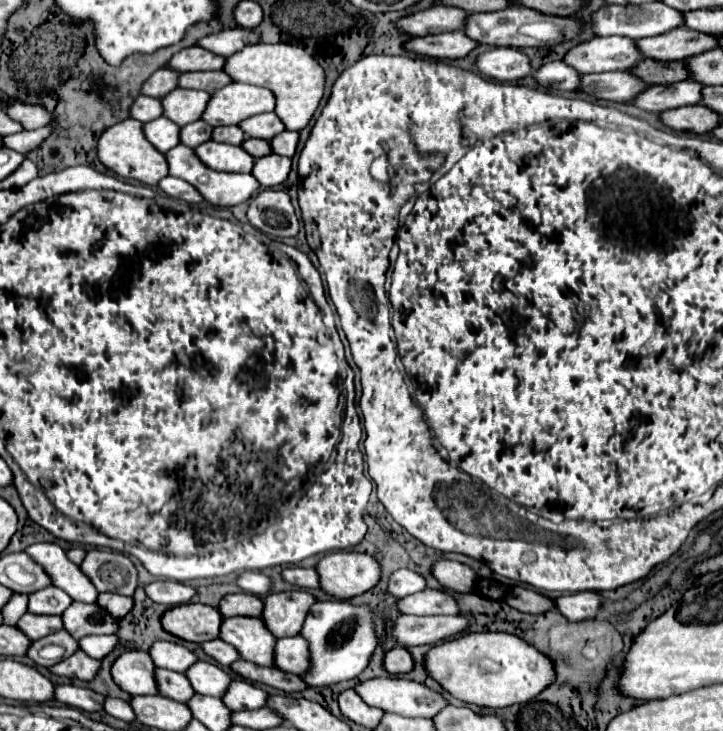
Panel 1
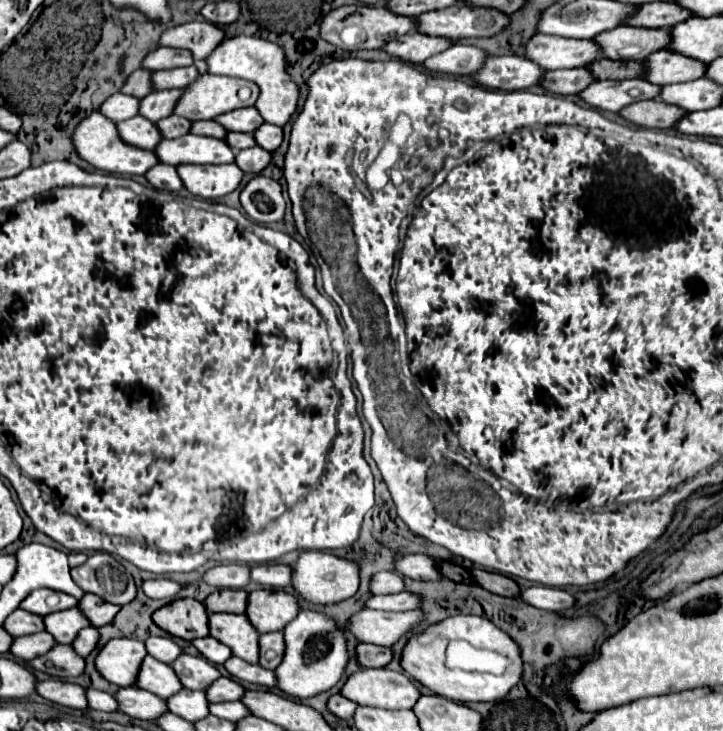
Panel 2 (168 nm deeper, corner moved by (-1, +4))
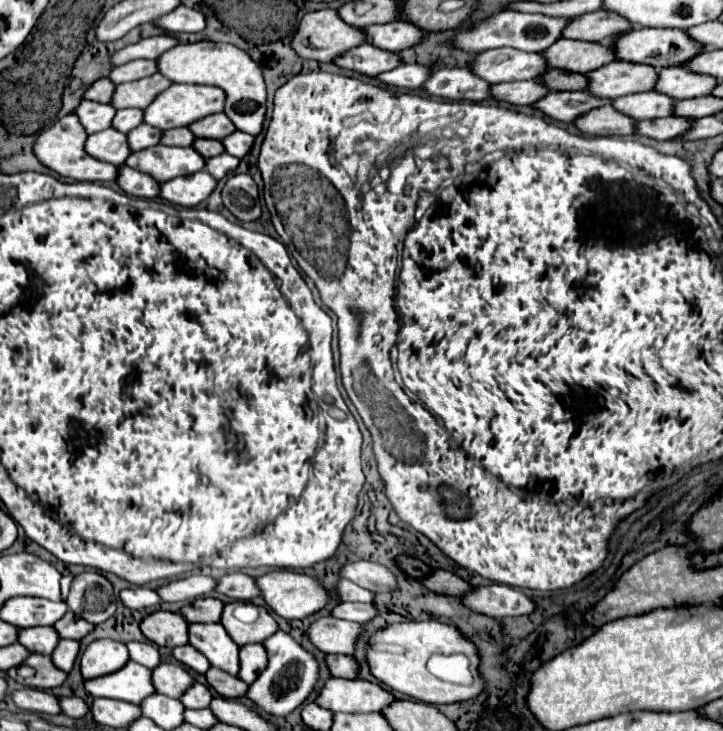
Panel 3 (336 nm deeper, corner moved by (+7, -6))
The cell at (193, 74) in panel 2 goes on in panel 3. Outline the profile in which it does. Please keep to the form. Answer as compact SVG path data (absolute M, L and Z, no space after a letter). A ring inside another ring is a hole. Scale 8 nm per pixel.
M152 74L148 78L140 78L136 82L126 82L116 86L116 94L112 94L112 106L114 108L146 108L156 94L166 90L172 82L164 78L162 74Z

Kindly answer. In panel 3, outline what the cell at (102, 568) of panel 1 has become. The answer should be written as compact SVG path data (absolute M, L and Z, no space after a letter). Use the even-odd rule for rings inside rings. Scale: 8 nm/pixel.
M84 572L72 580L66 604L76 616L84 618L86 622L100 624L114 616L116 592L102 574Z

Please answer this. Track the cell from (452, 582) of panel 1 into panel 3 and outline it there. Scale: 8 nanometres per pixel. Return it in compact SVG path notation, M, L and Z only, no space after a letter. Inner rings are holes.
M366 560L348 562L346 566L340 568L338 576L348 578L370 592L390 592L396 588L394 574L376 562L366 562Z

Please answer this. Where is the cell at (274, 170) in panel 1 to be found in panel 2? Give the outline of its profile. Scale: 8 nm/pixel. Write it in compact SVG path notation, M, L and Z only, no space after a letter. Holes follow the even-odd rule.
M254 146L248 150L240 150L236 156L236 164L242 168L246 174L260 174L268 164L272 162L272 152L264 152L264 148Z

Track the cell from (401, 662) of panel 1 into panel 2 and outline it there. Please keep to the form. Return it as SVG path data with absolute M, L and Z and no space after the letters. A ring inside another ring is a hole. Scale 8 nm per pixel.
M358 644L358 662L364 668L382 668L388 666L392 660L392 648L376 646L376 644Z

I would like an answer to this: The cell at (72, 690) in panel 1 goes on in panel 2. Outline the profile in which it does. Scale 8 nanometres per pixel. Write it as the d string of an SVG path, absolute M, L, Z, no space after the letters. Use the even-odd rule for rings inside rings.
M44 680L36 684L36 692L60 706L68 706L68 708L80 708L86 710L88 708L88 700L86 700L86 690L80 684L72 684L72 682L62 682L62 680Z

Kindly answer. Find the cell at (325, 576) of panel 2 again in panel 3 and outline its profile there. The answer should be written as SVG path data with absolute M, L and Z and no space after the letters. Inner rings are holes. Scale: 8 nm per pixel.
M290 570L268 572L256 578L256 586L260 588L266 604L286 620L306 618L324 608L328 602L326 590L314 576Z

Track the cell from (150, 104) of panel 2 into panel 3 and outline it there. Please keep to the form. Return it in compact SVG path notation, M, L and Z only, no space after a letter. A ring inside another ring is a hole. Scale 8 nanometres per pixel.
M138 108L116 110L116 116L112 120L112 128L120 130L122 134L128 134L128 130L136 128L138 124L142 124L142 110L138 110Z

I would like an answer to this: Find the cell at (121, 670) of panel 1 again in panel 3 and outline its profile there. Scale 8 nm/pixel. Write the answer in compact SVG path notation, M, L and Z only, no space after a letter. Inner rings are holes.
M94 640L86 646L80 658L80 668L82 676L88 678L98 678L104 674L112 674L114 670L120 670L128 662L128 650L122 642L118 640Z

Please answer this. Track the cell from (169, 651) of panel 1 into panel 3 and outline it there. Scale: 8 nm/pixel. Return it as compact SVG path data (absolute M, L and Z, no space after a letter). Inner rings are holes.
M128 642L126 644L130 660L146 666L146 668L156 668L160 664L160 654L158 648L152 642ZM148 660L156 660L156 662L148 662Z

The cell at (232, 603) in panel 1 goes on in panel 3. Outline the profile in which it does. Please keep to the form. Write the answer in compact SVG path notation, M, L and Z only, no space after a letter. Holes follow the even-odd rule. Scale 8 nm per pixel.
M198 598L186 604L180 614L188 623L218 623L222 614L222 602L216 598Z

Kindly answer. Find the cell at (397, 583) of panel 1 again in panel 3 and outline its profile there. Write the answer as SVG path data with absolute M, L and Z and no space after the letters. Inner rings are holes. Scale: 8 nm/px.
M342 578L336 584L336 594L338 594L340 602L372 602L374 600L372 592L356 586L350 580L342 580Z

